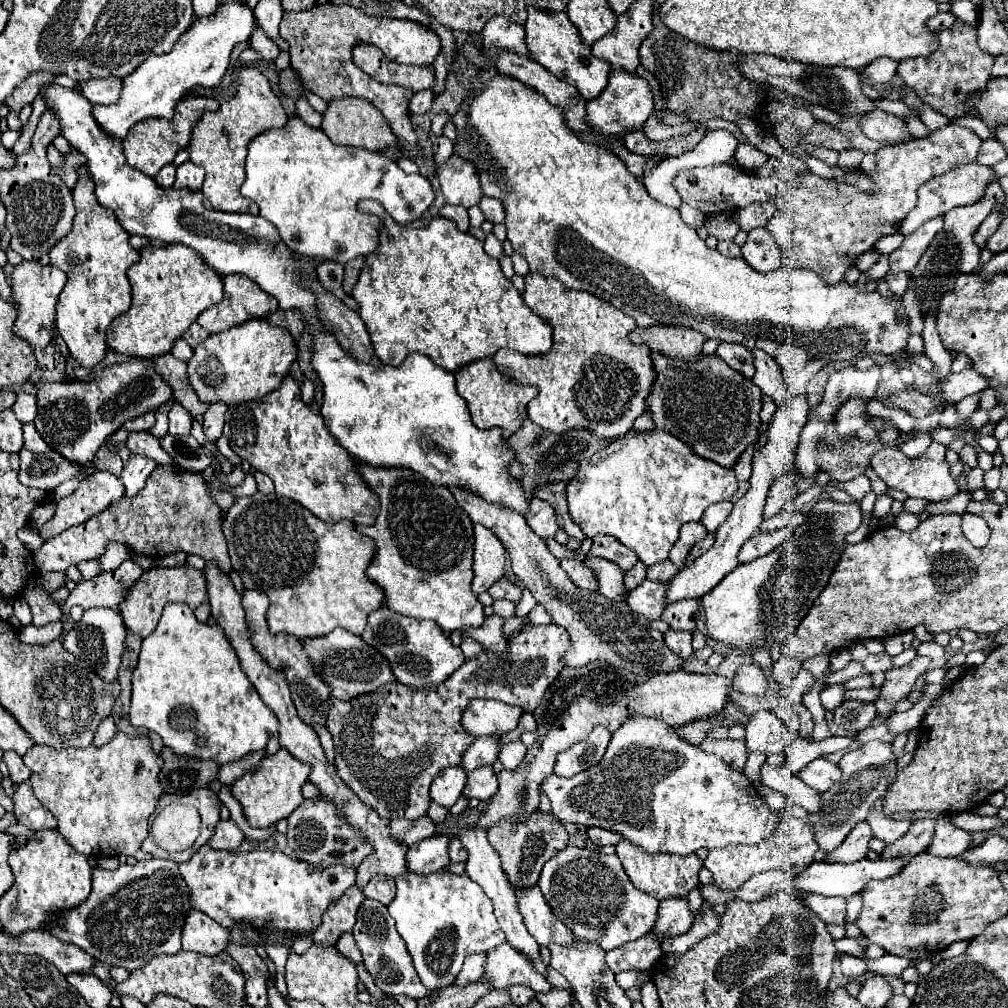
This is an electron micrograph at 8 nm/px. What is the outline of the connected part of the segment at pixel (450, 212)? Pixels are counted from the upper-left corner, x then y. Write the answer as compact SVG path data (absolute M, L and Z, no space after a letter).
M445 204L445 206L441 208L441 216L445 216L445 218L453 220L453 222L457 224L457 228L459 228L459 230L463 230L463 232L467 232L467 230L469 230L469 214L467 214L467 210L465 210L465 208Z

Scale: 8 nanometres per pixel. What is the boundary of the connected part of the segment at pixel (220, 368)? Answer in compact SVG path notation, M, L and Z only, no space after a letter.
M253 318L199 342L187 362L187 376L201 402L239 404L243 400L259 400L277 390L289 374L295 356L297 344L287 330L267 324L265 318Z

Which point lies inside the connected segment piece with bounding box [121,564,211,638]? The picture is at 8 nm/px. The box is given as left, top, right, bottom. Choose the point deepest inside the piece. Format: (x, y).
(141, 609)

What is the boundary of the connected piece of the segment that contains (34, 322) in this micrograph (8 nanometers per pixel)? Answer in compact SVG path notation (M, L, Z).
M21 262L13 270L13 294L19 304L19 318L15 322L17 336L29 340L29 344L35 346L47 346L51 342L51 330L55 326L55 304L61 294L61 290L67 284L65 272L51 264L41 262Z

